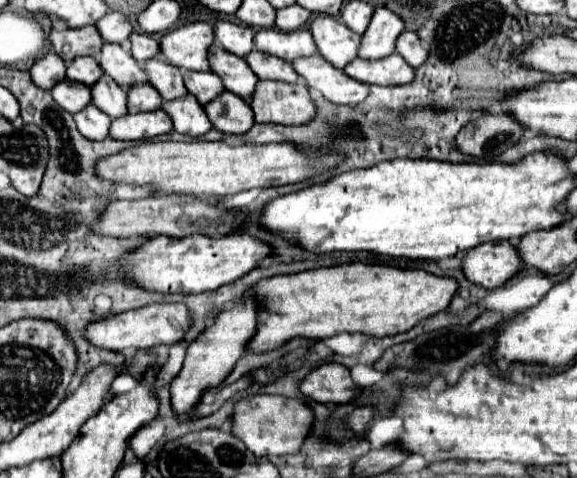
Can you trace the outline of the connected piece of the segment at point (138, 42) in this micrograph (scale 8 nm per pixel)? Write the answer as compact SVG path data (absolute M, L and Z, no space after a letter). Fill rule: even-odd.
M132 33L130 35L130 45L132 45L132 49L130 49L132 57L140 63L144 63L146 59L154 59L154 57L162 55L158 41L152 39L146 33Z

